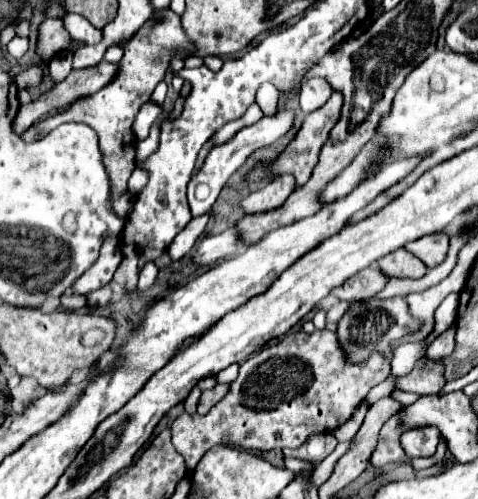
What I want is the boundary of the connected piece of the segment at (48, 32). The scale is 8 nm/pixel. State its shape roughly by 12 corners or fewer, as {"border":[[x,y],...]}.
{"border":[[61,17],[45,19],[37,31],[35,53],[49,63],[73,49]]}

